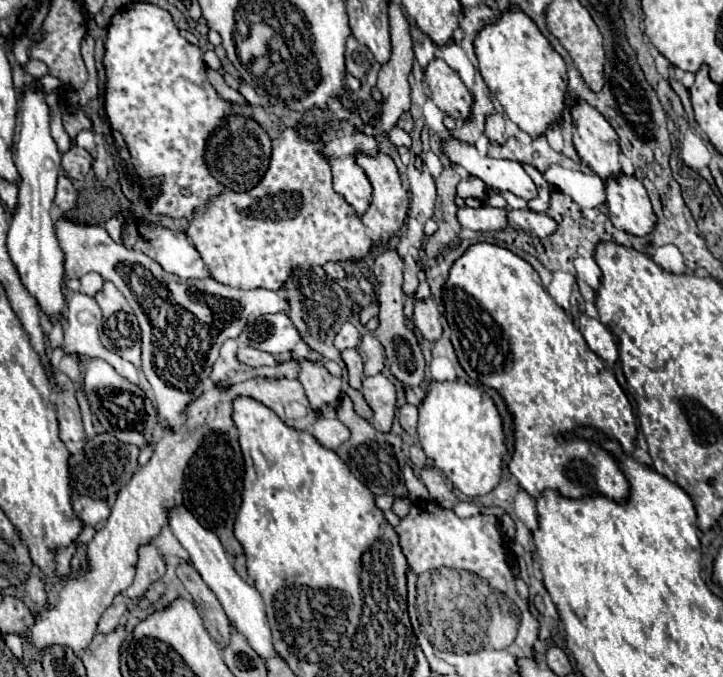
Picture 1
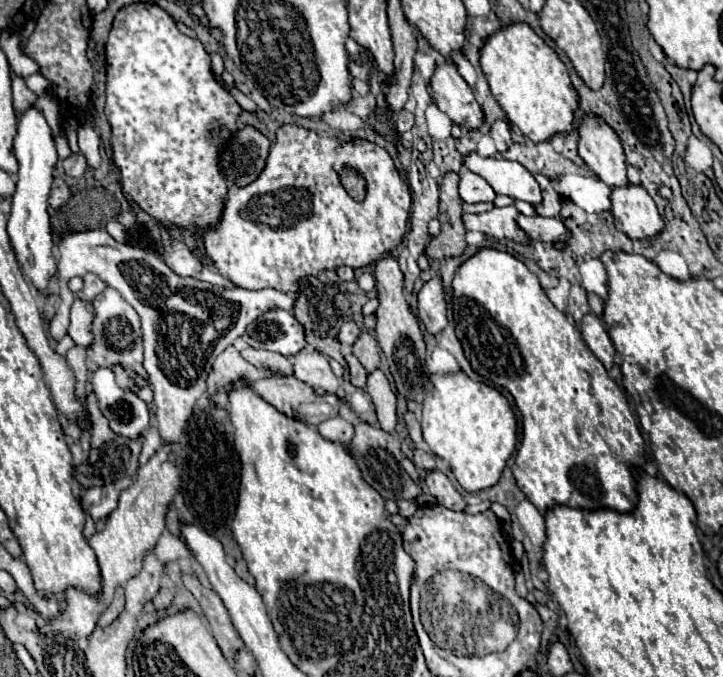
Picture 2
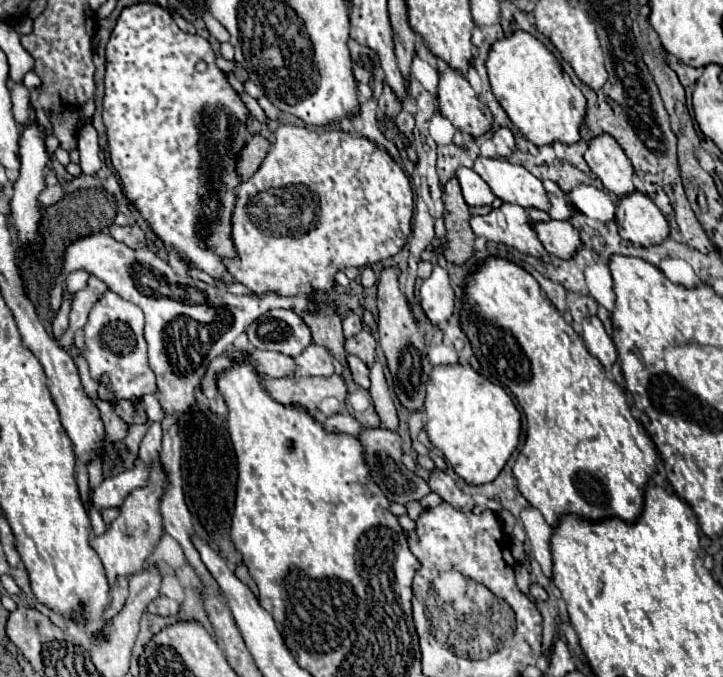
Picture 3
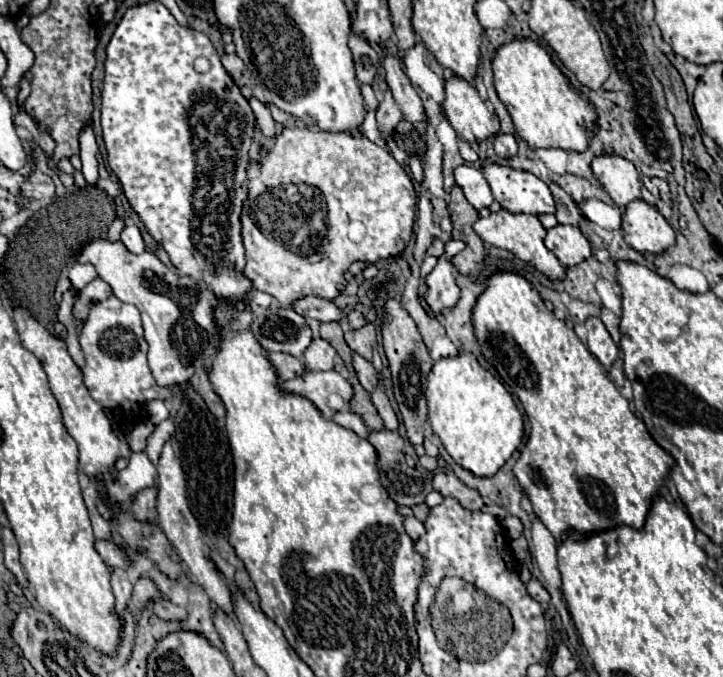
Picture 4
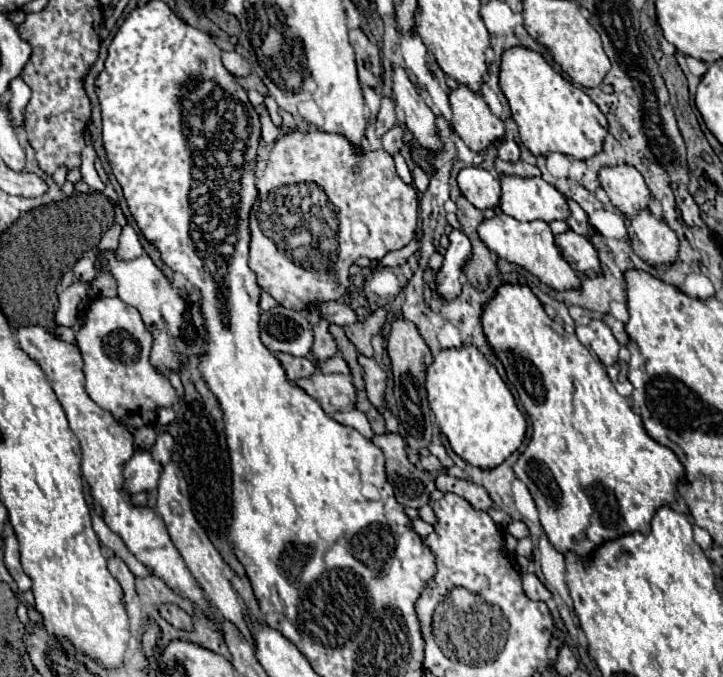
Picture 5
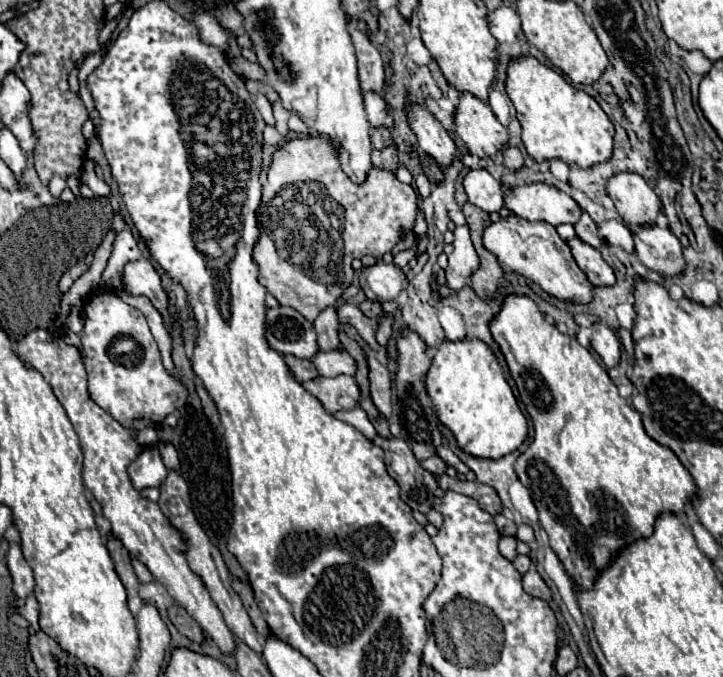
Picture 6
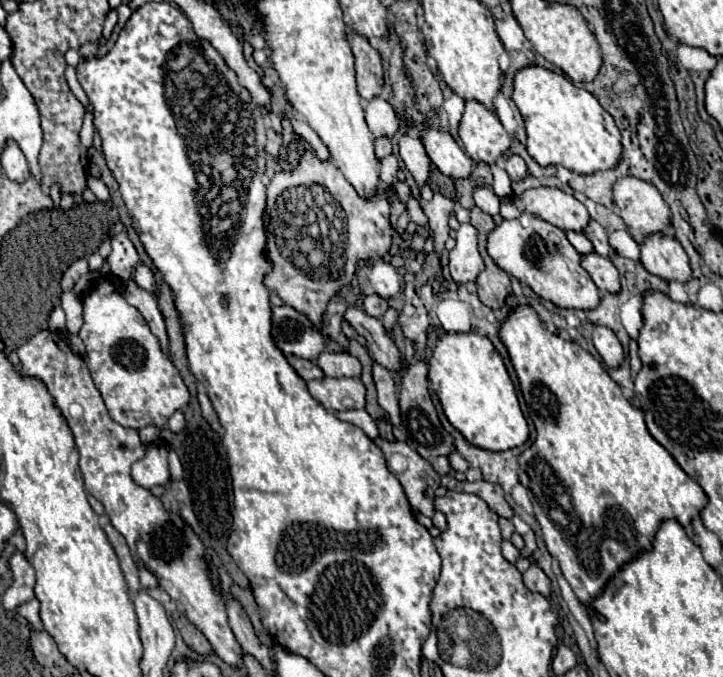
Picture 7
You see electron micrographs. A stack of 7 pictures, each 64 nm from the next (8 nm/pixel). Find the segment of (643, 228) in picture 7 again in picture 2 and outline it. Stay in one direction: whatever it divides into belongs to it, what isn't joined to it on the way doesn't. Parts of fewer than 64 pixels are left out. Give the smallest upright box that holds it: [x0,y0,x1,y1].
[578,114,628,186]

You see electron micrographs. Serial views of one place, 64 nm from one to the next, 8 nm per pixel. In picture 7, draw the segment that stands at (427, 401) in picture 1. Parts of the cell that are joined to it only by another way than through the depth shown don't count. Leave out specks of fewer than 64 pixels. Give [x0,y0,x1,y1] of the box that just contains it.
[430,332,528,452]

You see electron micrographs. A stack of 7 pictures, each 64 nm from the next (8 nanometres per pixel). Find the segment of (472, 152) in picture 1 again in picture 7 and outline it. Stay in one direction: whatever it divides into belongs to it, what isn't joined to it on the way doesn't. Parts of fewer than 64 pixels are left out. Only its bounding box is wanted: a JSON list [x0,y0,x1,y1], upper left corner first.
[520,186,590,232]

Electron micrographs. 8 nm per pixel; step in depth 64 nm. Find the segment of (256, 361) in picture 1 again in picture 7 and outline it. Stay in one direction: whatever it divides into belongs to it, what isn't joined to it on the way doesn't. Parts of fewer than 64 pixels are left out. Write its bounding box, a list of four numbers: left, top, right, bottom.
[286,356,324,382]

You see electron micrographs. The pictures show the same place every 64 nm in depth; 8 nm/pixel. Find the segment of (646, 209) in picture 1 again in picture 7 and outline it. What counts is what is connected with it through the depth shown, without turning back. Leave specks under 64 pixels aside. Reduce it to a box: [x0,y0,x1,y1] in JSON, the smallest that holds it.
[640,232,692,282]

